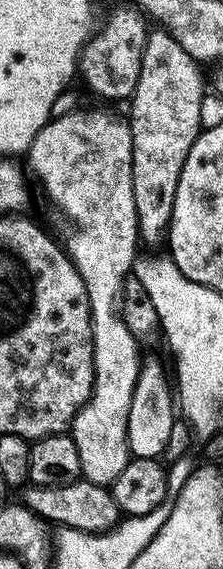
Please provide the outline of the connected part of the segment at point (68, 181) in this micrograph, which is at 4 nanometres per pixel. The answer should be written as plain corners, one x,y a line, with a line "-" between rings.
74,110
71,114
60,114
51,117
50,121
46,123
46,127
36,136
36,140
30,145
28,159
30,158
30,166
34,169
35,176
42,181
42,186
46,189
47,196
74,221
75,230
74,235
70,238
68,253
70,259
74,261
74,267
78,269
80,276
84,280
86,291
88,292
88,300
90,301
90,322
94,325
94,390
90,393
88,401
80,408
78,415
74,417
74,421
70,423
68,433
74,439
76,452
80,456
81,477
85,481
97,486
110,488
113,487
116,476
120,476
120,472
124,472
124,468
130,463
132,457
130,445
128,444
128,412
132,408
132,392
136,386
140,369
138,342
134,339
133,332
126,327
125,320
118,315
118,297
122,294
122,281
125,280
126,274
128,278
128,275
133,271
134,259
139,253
138,246
140,247
136,200
132,197
132,132
130,131
129,121
125,117
117,118
116,115
109,114
106,110

